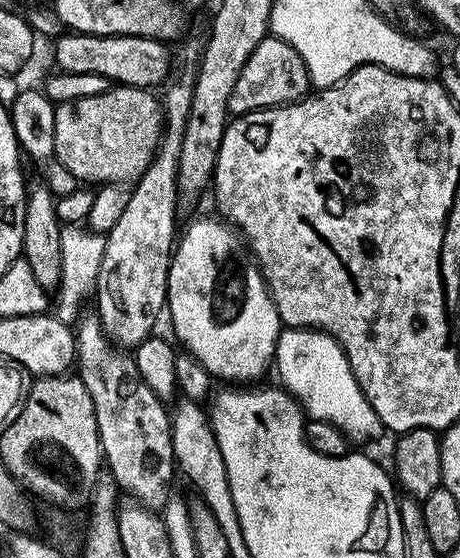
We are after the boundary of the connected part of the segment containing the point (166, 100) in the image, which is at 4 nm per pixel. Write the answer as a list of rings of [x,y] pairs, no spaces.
[[[188,43],[183,47],[182,59],[185,65],[173,72],[160,99],[163,121],[155,157],[146,173],[133,186],[125,212],[114,229],[106,235],[96,288],[96,315],[108,338],[124,349],[134,349],[153,334],[156,317],[167,304],[168,269],[176,243],[176,203],[180,201],[177,193],[177,165],[186,119],[193,101],[197,72],[195,65],[201,54],[198,43]]]

